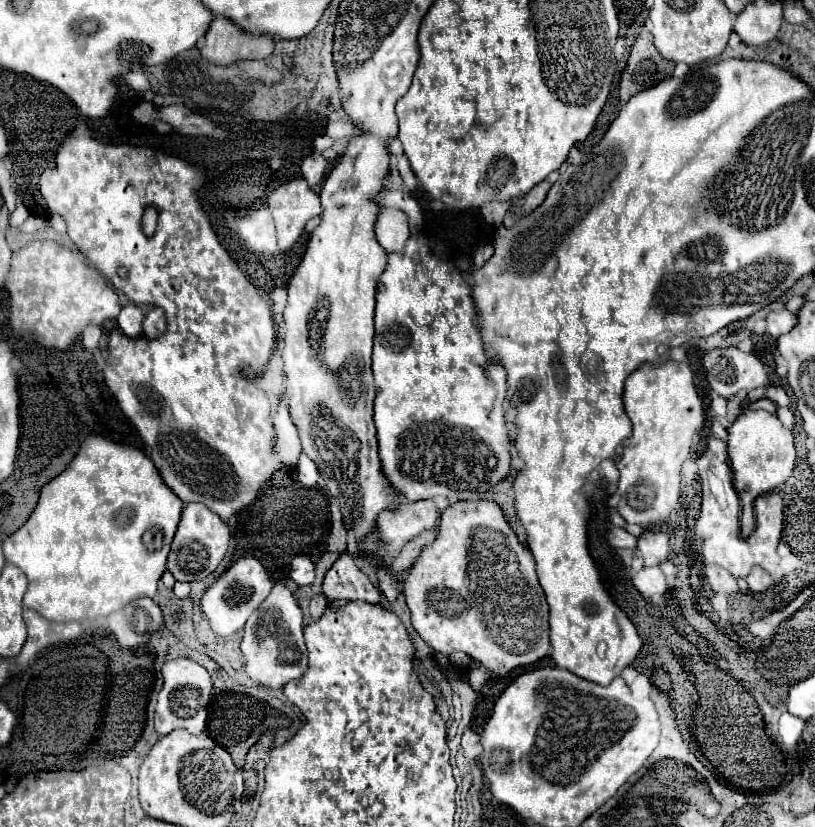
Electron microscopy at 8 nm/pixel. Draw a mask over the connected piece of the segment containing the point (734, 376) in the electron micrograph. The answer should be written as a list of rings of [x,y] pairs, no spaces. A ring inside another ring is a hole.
[[[738,348],[708,352],[704,356],[704,368],[712,390],[722,398],[732,398],[742,390],[750,392],[758,386],[770,386],[762,362]]]

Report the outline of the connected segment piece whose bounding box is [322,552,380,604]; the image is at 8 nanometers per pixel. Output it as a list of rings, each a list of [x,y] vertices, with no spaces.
[[[342,552],[340,558],[332,564],[332,568],[326,572],[322,582],[322,594],[328,602],[346,598],[346,600],[364,600],[378,604],[380,594],[372,586],[372,582],[356,568],[352,556],[348,552]]]

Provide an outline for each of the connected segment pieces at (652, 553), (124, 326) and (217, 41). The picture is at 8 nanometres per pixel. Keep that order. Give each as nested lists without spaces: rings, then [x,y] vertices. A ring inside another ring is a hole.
[[[644,530],[644,534],[638,538],[636,546],[644,556],[644,566],[662,564],[668,560],[670,554],[670,532],[668,530]]]
[[[128,304],[122,308],[118,316],[118,326],[126,336],[138,338],[142,334],[142,318],[144,318],[144,312],[138,306]]]
[[[214,18],[200,48],[202,60],[210,64],[234,64],[242,60],[264,60],[274,50],[274,40],[238,30],[226,18]]]

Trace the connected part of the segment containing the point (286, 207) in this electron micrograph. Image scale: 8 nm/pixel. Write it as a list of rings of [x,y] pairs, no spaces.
[[[294,178],[268,196],[268,208],[276,222],[278,248],[288,250],[300,238],[304,224],[320,214],[320,198],[304,178]]]

